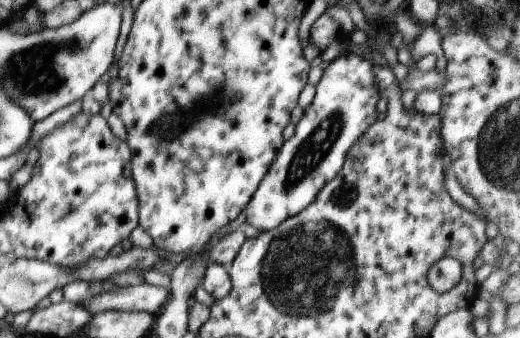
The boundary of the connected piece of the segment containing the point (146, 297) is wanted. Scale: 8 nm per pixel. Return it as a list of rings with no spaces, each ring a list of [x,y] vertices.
[[[144,283],[130,287],[118,287],[114,291],[96,295],[88,299],[88,303],[82,303],[92,314],[108,309],[116,311],[146,311],[157,315],[162,311],[169,300],[170,289]]]

